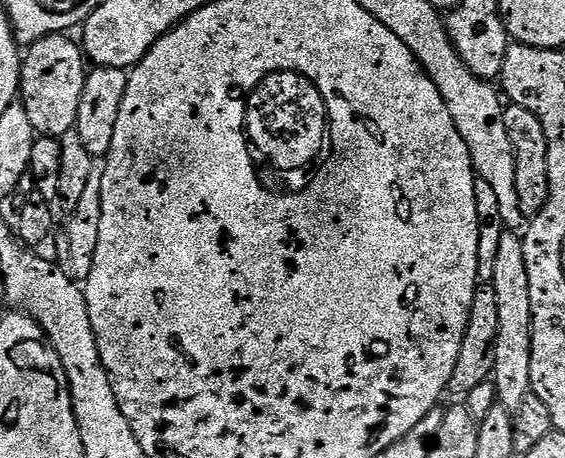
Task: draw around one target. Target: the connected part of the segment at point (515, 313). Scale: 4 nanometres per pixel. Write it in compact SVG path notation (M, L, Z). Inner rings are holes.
M511 230L504 231L495 258L493 289L498 299L499 333L495 344L495 366L492 380L496 386L497 401L510 413L515 414L525 397L531 394L531 292L527 275L526 259L523 257L524 241Z

